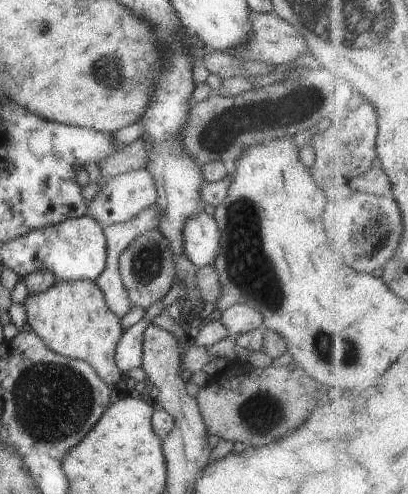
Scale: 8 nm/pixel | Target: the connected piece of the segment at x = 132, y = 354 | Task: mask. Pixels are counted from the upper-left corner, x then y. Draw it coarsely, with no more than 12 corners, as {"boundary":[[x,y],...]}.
{"boundary":[[147,319],[124,330],[115,363],[127,374],[143,363]]}

